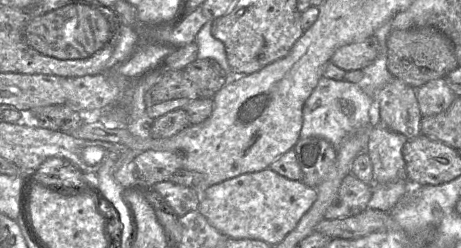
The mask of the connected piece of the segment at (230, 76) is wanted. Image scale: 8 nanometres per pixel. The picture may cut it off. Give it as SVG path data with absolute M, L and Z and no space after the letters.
M207 21L196 36L195 42L198 46L197 59L210 58L217 61L225 74L226 84L232 83L238 79L243 78L244 76L247 76L235 73L231 69L227 61L224 44L212 36L211 26L212 21Z

